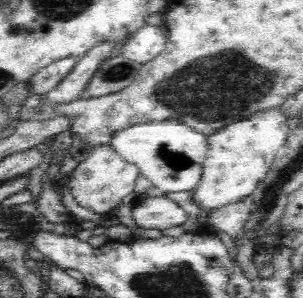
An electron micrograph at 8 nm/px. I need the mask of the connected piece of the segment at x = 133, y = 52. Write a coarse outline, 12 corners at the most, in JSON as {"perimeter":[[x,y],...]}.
{"perimeter":[[145,24],[123,45],[127,59],[146,64],[163,53],[162,27]]}

